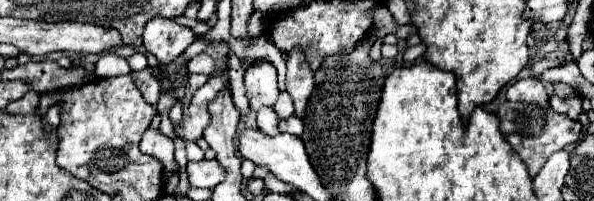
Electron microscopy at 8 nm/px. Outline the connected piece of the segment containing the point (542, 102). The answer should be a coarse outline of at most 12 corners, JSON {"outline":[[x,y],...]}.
{"outline":[[519,79],[507,88],[507,100],[549,107],[545,85]]}

